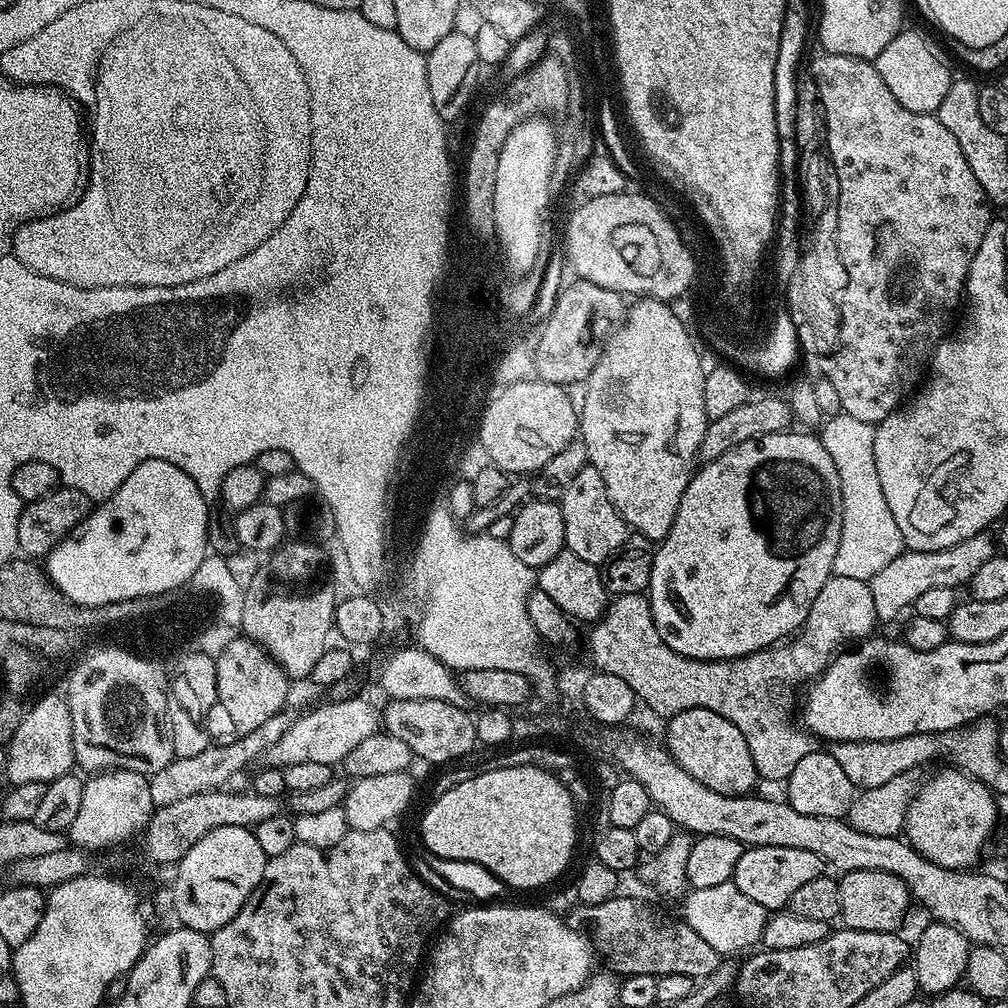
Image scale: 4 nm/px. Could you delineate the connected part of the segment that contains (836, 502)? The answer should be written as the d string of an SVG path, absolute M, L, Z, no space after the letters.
M804 430L792 431L762 434L762 438L750 438L750 442L734 446L734 450L726 450L722 458L707 461L686 486L678 514L674 514L674 526L670 526L670 530L652 553L652 569L646 593L654 626L662 642L666 642L666 646L670 646L670 650L678 655L695 660L733 660L781 643L803 628L810 614L810 606L814 598L818 598L818 590L822 590L822 586L826 586L832 576L834 554L838 554L838 542L842 534L842 485L834 460L826 452L821 437Z

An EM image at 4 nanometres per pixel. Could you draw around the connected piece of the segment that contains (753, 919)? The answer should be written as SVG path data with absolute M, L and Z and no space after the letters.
M731 880L722 882L722 886L691 889L684 898L682 919L688 923L690 930L694 930L694 934L699 934L706 943L714 946L720 957L732 958L735 952L747 953L760 944L762 930L770 915L769 909L763 908L759 902L754 902L754 898L742 894L742 890L738 890L738 886Z

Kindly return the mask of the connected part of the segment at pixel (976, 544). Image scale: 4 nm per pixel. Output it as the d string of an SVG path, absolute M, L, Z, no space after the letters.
M988 534L971 536L949 548L933 552L905 551L894 562L889 562L883 570L878 570L870 581L874 610L881 621L892 620L903 608L911 609L916 600L926 590L939 588L955 588L966 586L974 573L986 562L986 558L994 555L994 540Z

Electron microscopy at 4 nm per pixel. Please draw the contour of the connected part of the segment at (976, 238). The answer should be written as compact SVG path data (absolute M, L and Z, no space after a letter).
M833 52L820 54L812 64L812 80L816 83L813 84L814 90L824 95L824 104L828 104L828 128L832 128L832 156L836 156L836 168L840 168L840 188L844 188L844 196L840 196L840 225L836 228L836 242L838 254L848 275L848 285L838 296L841 314L840 344L833 354L823 357L822 376L834 385L844 414L875 426L881 424L889 414L905 403L909 393L921 383L932 349L945 339L949 331L948 323L951 322L956 307L962 304L962 297L965 295L964 283L968 277L970 262L974 258L974 250L982 246L982 238L994 219L994 212L982 186L978 186L978 178L974 178L970 171L966 154L962 154L962 146L958 146L954 134L950 134L950 130L946 130L946 126L938 122L935 114L906 110L906 106L902 106L902 102L898 102L898 98L890 94L890 89L887 88L886 82L882 82L882 74L878 74L873 61L839 56Z

